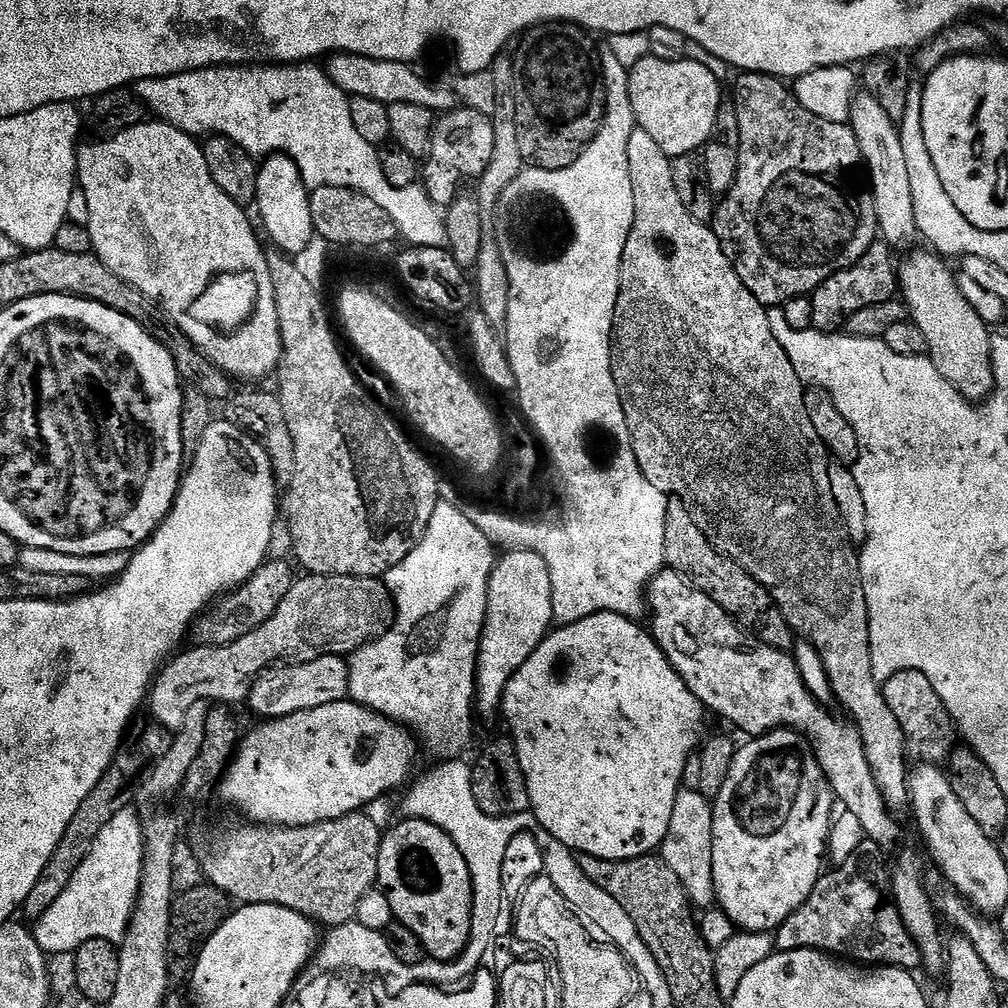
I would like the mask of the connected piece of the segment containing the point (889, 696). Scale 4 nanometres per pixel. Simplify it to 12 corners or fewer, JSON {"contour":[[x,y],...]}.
{"contour":[[902,670],[882,687],[905,753],[943,765],[958,729],[930,678]]}

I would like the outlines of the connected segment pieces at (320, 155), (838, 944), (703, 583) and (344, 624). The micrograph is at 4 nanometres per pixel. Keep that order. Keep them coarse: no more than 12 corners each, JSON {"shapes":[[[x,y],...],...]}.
{"shapes":[[[319,63],[213,66],[135,85],[157,121],[353,188],[417,248],[423,187],[386,182]],[[866,838],[776,929],[775,951],[919,969],[885,849]],[[669,499],[665,565],[749,636],[791,653],[772,595]],[[301,575],[258,630],[161,667],[152,716],[237,706],[281,662],[347,657],[396,603],[374,576]]]}

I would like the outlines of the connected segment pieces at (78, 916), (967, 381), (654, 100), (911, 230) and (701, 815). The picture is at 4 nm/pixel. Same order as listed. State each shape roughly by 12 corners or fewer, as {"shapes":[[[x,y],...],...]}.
{"shapes":[[[129,806],[35,921],[45,954],[127,936],[144,872]],[[916,252],[898,292],[932,365],[973,402],[996,388],[990,325],[944,256]],[[642,58],[638,127],[669,158],[699,153],[721,80],[698,62]],[[860,94],[850,123],[879,235],[917,239],[918,196],[897,121]],[[681,787],[658,849],[697,909],[716,904],[712,805]]]}

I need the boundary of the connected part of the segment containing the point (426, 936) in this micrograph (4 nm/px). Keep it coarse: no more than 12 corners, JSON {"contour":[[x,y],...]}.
{"contour":[[430,822],[383,833],[379,891],[434,960],[470,942],[464,848]]}

